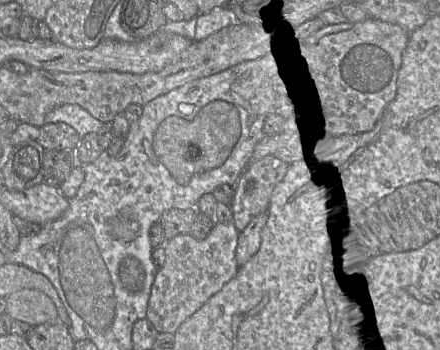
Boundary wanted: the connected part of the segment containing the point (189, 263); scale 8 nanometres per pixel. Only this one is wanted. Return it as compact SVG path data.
M231 221L215 223L204 240L181 234L167 241L165 263L152 285L146 315L158 333L175 333L184 321L234 278L240 268L235 256L239 234Z

